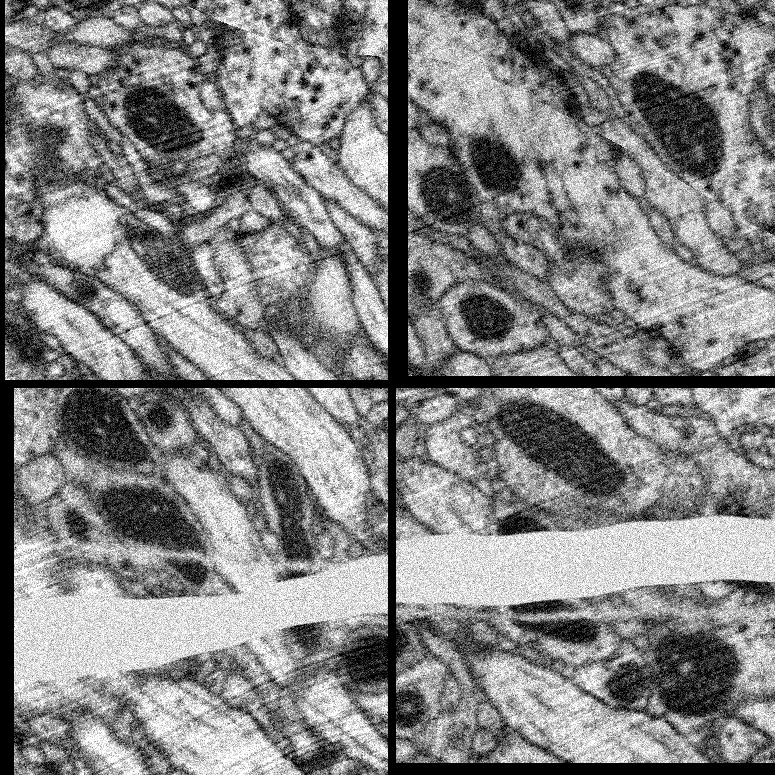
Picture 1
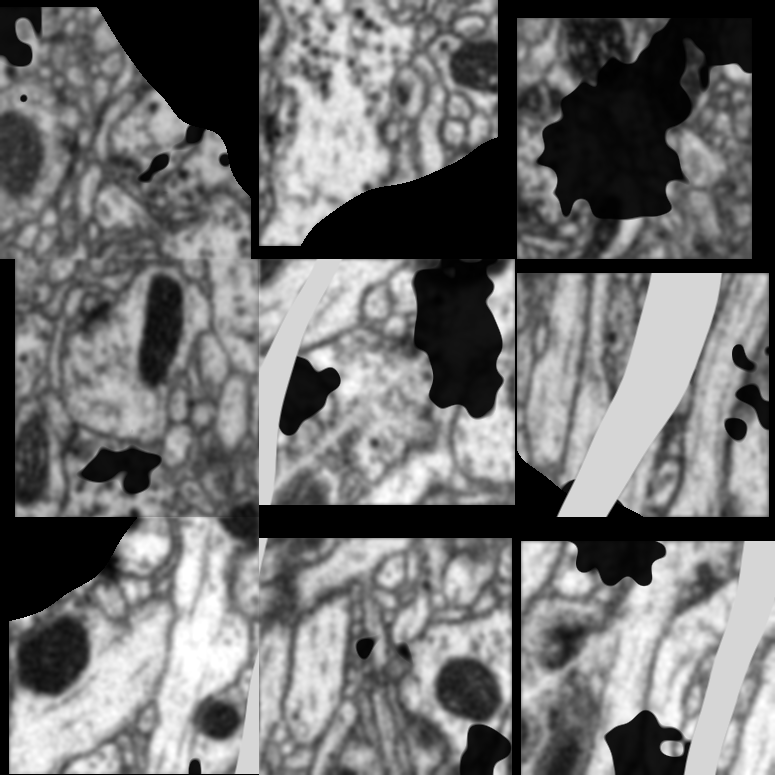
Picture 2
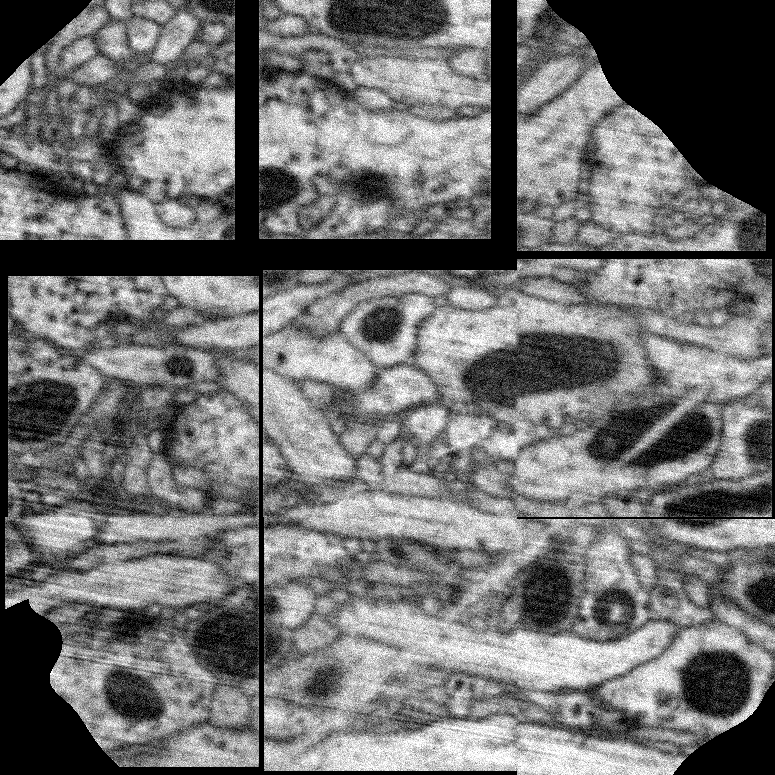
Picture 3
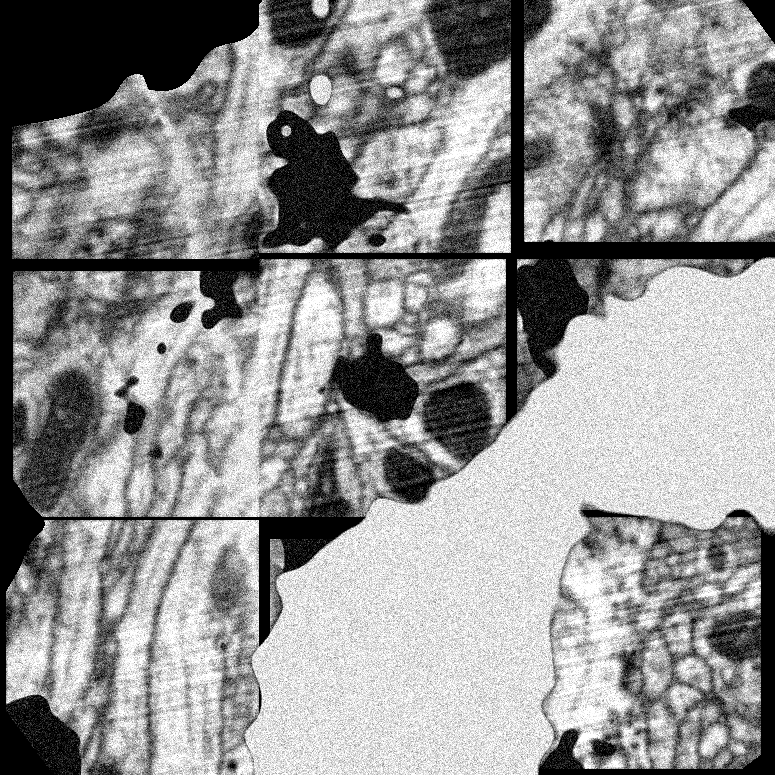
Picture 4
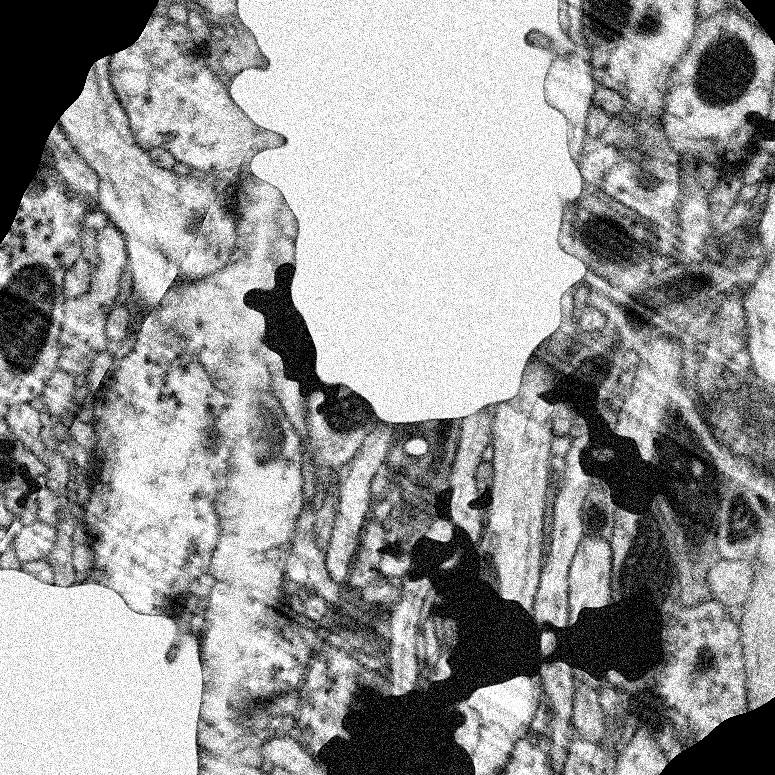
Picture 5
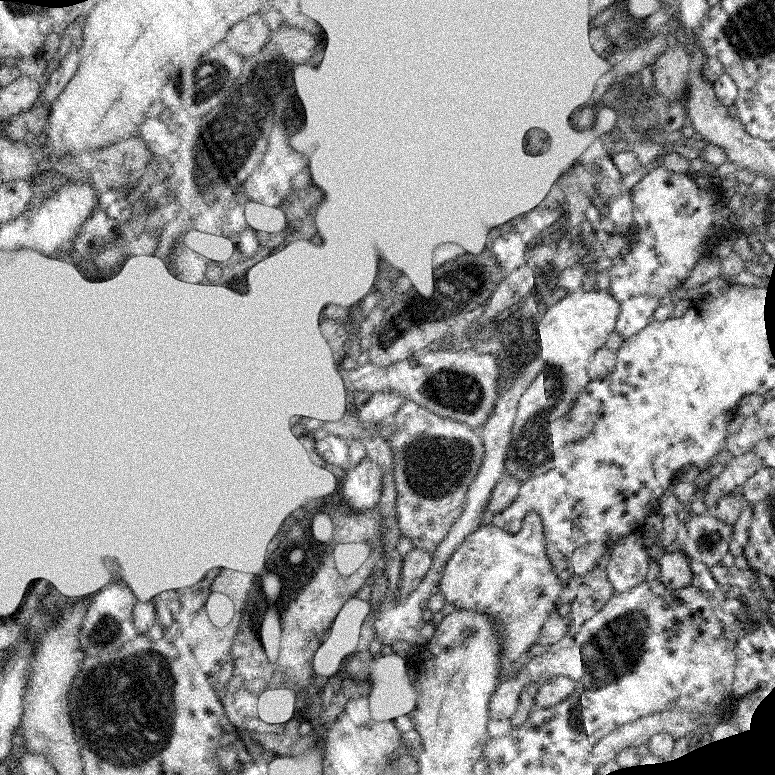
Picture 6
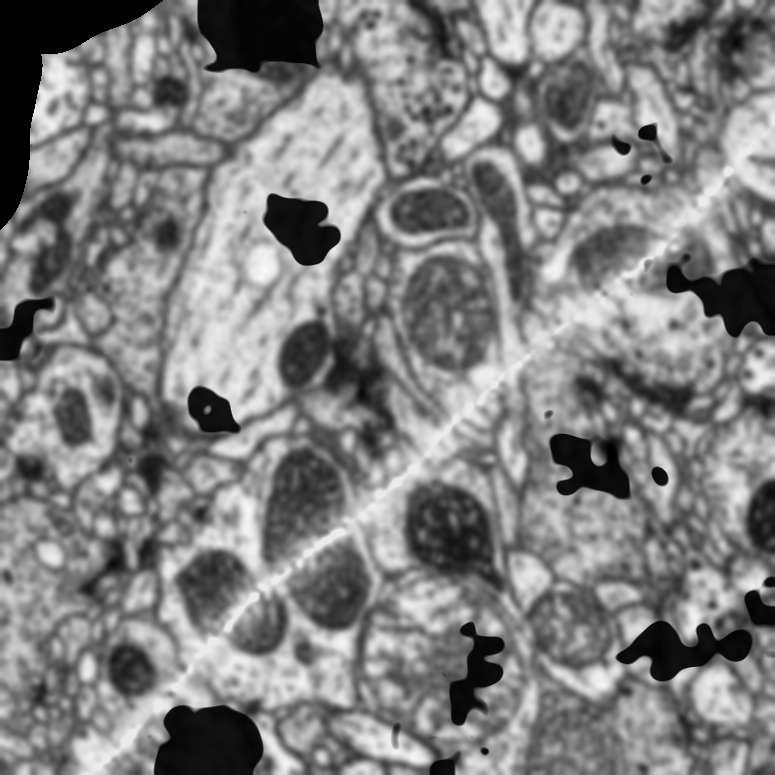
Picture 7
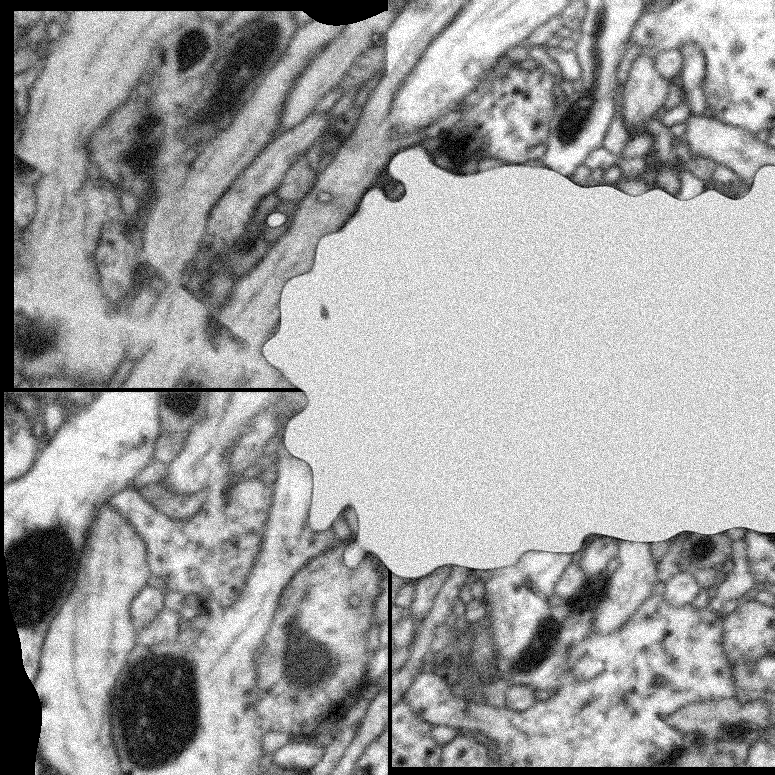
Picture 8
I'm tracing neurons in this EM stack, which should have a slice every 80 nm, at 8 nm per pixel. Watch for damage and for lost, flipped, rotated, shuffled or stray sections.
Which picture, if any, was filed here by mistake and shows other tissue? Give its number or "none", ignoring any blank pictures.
7

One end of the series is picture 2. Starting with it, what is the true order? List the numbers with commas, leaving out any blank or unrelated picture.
2, 8, 4, 6, 5, 1, 3

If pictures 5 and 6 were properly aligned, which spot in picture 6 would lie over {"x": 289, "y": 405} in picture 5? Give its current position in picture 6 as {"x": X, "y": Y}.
{"x": 504, "y": 439}

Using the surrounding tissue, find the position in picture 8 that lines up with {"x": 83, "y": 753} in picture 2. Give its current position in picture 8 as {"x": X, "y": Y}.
{"x": 100, "y": 274}

